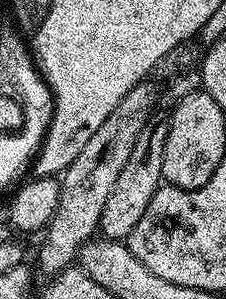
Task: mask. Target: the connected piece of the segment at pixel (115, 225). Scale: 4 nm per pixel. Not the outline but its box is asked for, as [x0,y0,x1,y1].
[99,114,168,241]

